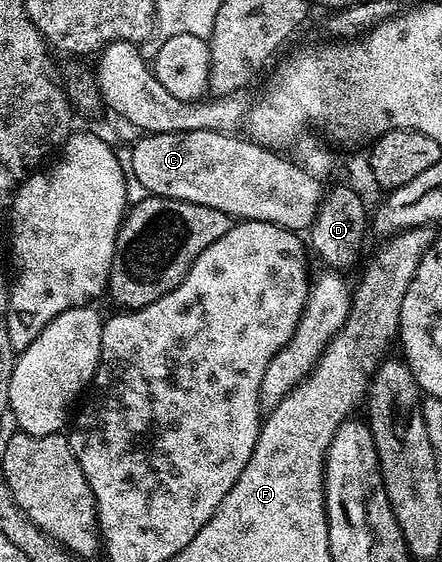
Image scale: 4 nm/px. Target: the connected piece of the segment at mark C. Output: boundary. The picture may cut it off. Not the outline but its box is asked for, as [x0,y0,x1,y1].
[131,130,322,232]

